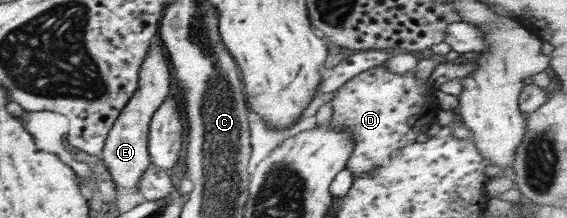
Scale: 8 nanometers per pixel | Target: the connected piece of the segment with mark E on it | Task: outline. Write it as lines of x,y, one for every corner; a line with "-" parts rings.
158,41
154,47
150,46
147,49
146,57
142,60
137,75
136,89
114,120
102,146
100,157
116,187
136,191
140,175
151,165
147,154
148,126
152,114
170,91
170,72
168,71
170,66
166,61
166,53

